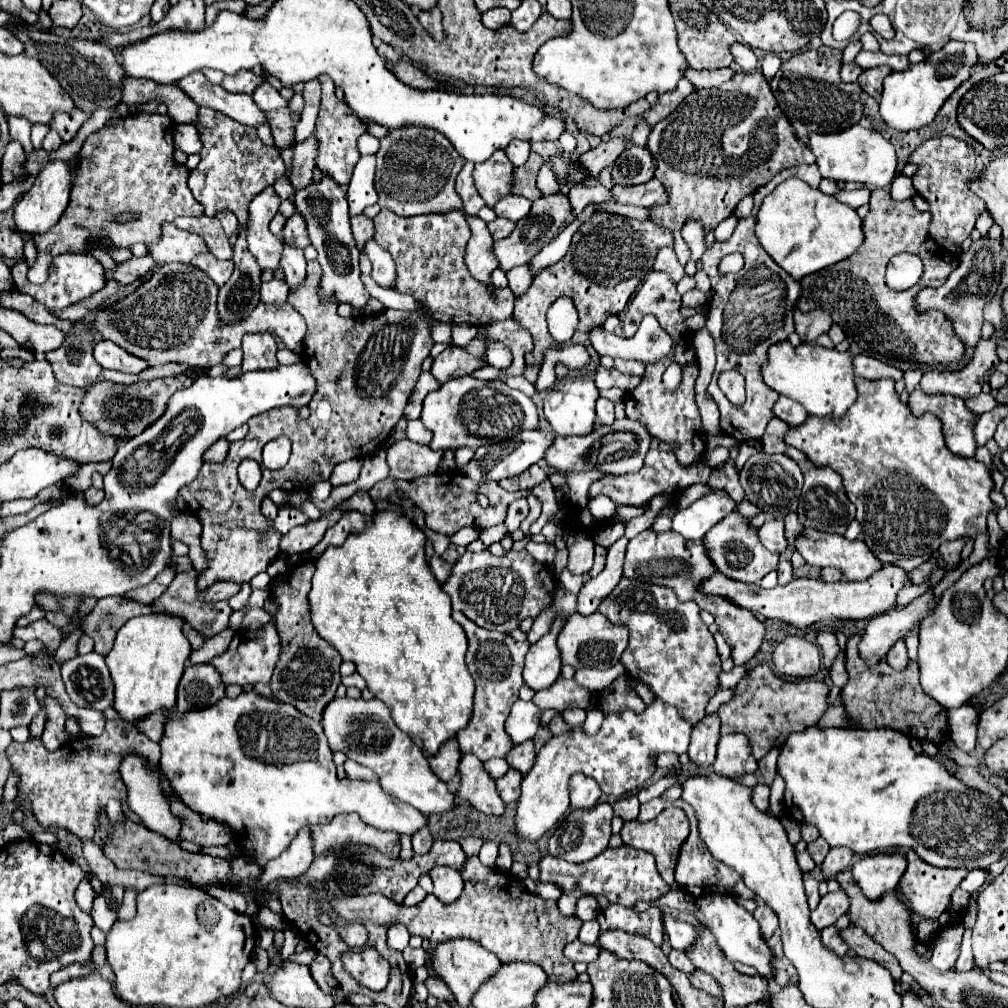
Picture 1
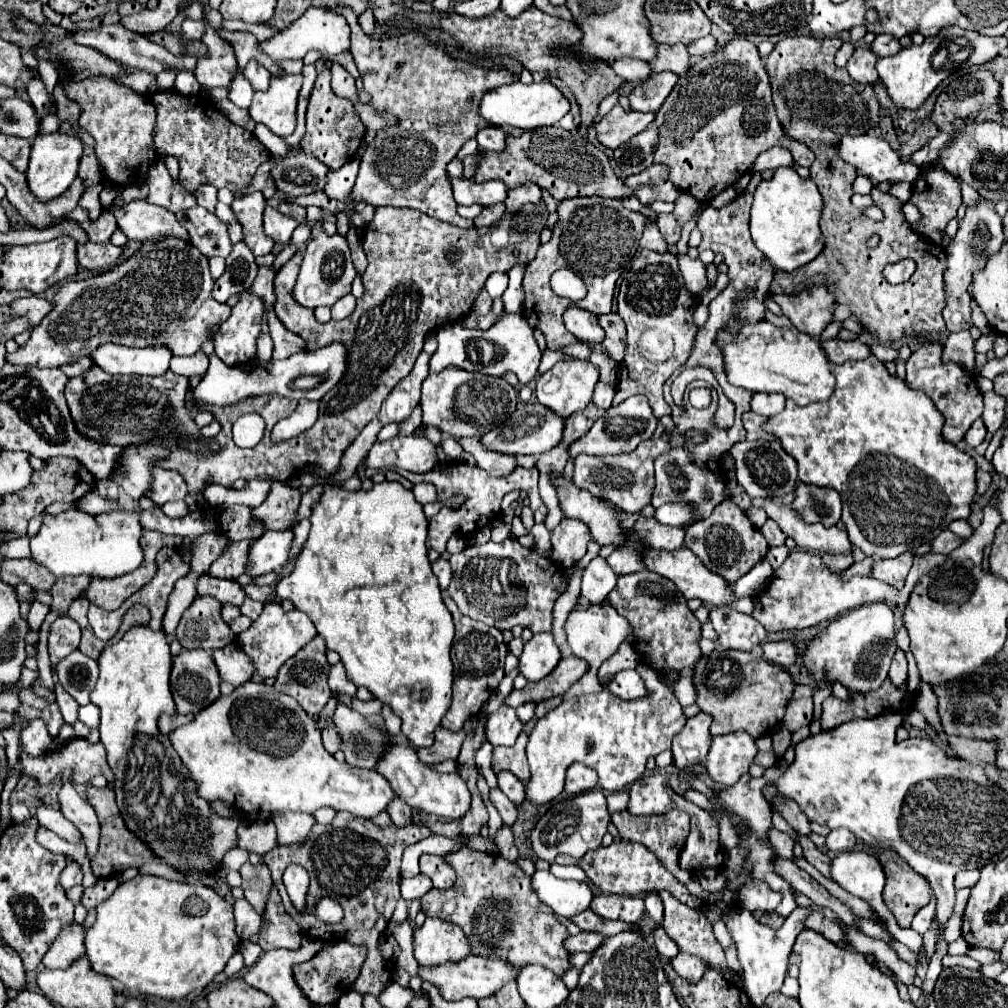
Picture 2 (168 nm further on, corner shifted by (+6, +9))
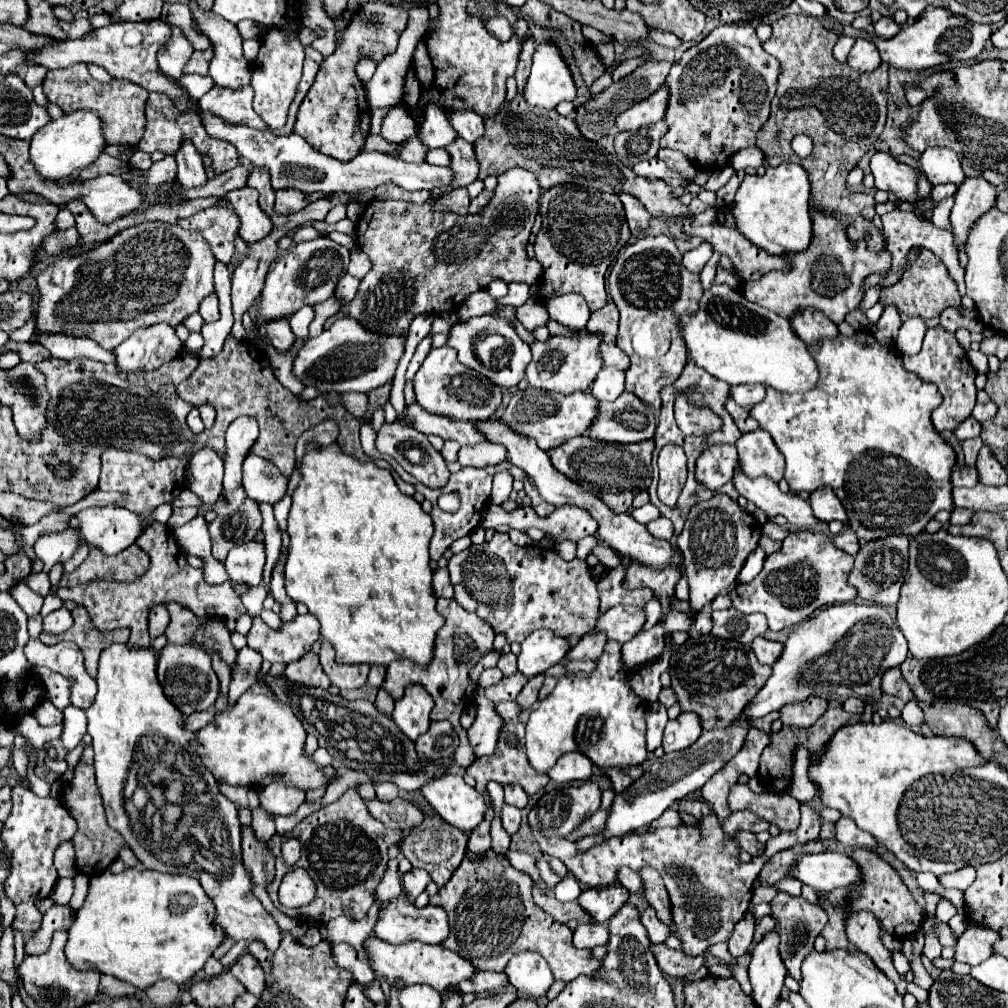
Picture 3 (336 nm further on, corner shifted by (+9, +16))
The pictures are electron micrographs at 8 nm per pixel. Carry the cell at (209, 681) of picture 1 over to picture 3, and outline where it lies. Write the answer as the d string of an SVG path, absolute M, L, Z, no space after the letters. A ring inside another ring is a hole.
M166 644L158 656L158 680L164 688L168 700L184 714L208 710L218 696L218 678L210 668L210 656L196 646Z

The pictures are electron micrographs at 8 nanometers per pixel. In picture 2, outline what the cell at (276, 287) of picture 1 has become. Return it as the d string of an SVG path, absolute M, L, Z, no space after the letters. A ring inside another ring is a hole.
M289 243L279 255L277 255L277 259L275 259L275 263L273 263L273 267L275 269L279 269L279 267L283 267L293 255L295 255L295 251L297 251L297 247L295 247L295 243Z

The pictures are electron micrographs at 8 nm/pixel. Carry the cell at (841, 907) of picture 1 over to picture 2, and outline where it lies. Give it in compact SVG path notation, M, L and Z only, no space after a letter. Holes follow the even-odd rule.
M797 907L781 925L781 929L771 929L767 925L761 925L749 911L745 909L725 909L723 911L723 921L737 945L739 951L739 963L743 969L743 979L745 979L745 993L749 995L749 999L761 1007L763 999L775 991L781 989L785 977L787 977L787 967L789 967L789 957L793 951L793 943L795 937L801 933L803 929L803 921L805 915L809 913L809 909L801 909Z

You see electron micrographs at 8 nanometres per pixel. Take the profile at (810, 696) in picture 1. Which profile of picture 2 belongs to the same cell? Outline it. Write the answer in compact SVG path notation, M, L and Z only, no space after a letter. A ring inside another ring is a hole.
M715 649L693 667L693 685L697 691L697 705L703 713L713 717L711 735L727 735L739 729L755 739L773 733L785 715L787 699L793 693L793 679L781 667L765 661L755 653Z

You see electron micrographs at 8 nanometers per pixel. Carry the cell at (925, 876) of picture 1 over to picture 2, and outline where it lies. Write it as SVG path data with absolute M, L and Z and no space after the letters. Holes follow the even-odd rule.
M883 851L877 855L877 859L887 879L883 889L885 905L891 909L901 927L911 927L915 913L931 899L929 883L907 867L907 863L903 863L895 851Z

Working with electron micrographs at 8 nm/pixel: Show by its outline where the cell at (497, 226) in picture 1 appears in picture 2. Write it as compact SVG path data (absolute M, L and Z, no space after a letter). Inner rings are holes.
M503 203L487 205L487 207L483 207L481 215L477 215L477 217L473 219L473 223L475 223L477 229L479 229L479 227L491 227L491 225L503 215L503 211L505 211L505 205L503 205Z

